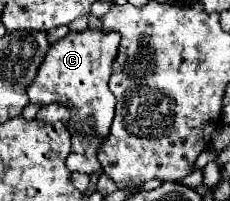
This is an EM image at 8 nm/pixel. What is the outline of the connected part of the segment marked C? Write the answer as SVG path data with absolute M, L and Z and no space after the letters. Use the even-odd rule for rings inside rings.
M85 29L85 31L69 31L63 39L53 43L43 59L37 77L27 87L27 95L31 103L53 103L59 101L71 107L69 133L71 133L71 155L67 157L67 167L79 173L95 173L101 169L97 161L97 149L107 137L115 115L115 95L109 91L111 65L117 55L121 35L117 31L101 31L101 29Z

